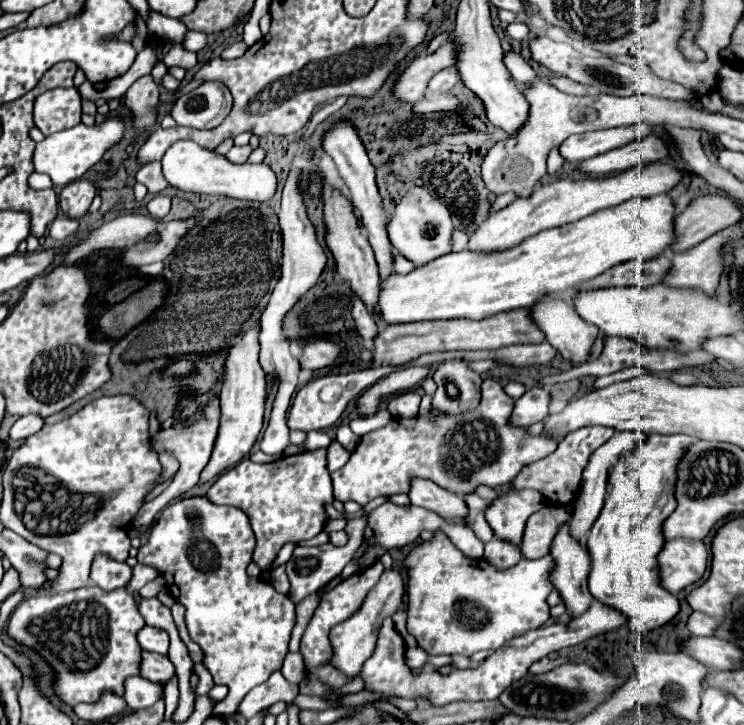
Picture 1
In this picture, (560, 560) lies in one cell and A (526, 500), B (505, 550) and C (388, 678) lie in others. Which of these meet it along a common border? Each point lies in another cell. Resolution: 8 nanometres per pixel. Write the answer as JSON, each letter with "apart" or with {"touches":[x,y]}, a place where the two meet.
{"A":"apart","B":"apart","C":{"touches":[583,612]}}

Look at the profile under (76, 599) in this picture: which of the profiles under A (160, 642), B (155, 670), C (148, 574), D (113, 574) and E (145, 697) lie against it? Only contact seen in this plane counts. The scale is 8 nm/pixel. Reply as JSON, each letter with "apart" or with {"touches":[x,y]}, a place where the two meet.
{"A":{"touches":[136,637]},"B":{"touches":[139,661]},"C":{"touches":[130,592]},"D":{"touches":[106,589]},"E":{"touches":[125,680]}}

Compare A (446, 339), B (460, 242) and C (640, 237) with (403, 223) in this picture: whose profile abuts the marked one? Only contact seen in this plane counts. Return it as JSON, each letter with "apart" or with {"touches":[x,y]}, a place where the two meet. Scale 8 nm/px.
{"A":"apart","B":{"touches":[450,239]},"C":{"touches":[433,259]}}

